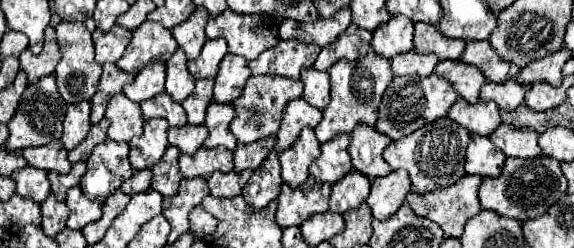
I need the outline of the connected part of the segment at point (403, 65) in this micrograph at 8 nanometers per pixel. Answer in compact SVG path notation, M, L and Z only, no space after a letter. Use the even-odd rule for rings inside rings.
M399 53L391 59L393 63L393 73L395 75L419 75L419 77L429 77L437 65L437 57L433 55L425 55L425 53Z

